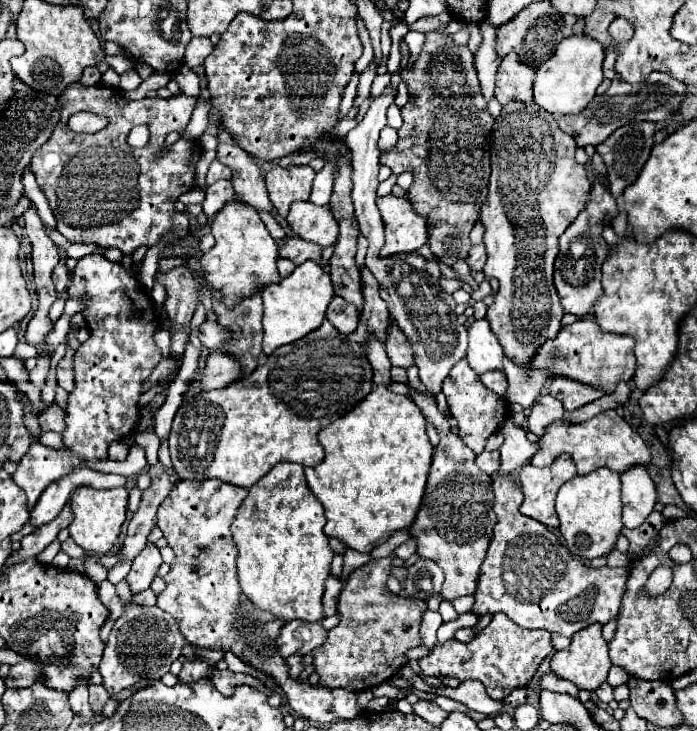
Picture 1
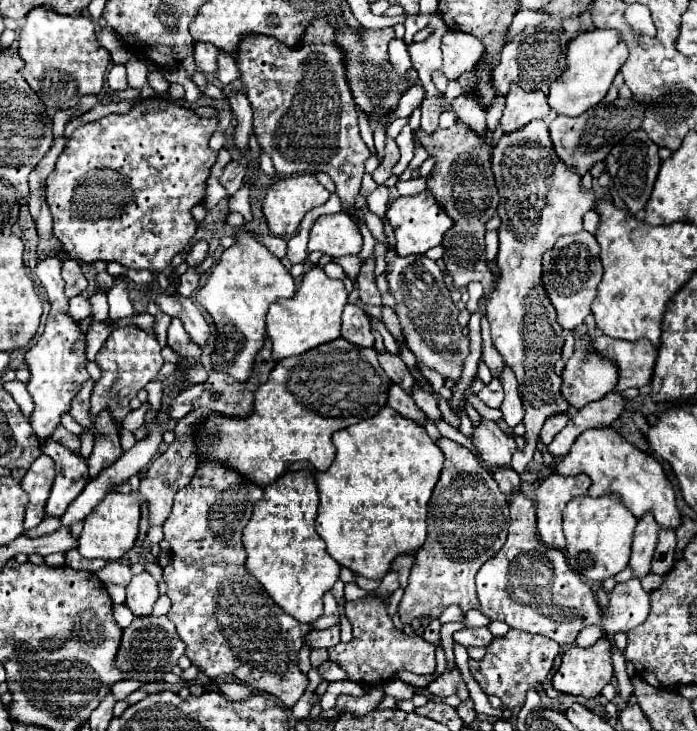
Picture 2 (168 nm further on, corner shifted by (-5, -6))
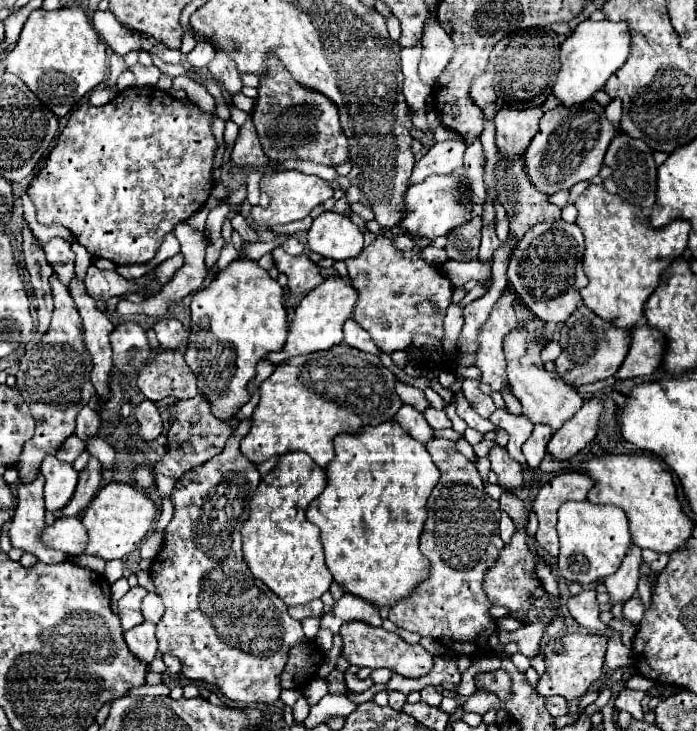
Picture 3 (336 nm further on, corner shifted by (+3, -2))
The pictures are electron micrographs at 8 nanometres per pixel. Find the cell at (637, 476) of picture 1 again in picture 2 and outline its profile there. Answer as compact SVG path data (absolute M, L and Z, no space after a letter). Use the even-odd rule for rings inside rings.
M645 514L637 522L637 528L633 534L629 568L633 570L633 576L639 580L651 572L651 560L657 546L657 532L659 532L659 526L651 514Z

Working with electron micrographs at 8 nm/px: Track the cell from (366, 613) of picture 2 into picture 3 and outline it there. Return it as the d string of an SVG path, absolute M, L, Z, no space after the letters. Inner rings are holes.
M351 620L341 626L339 634L343 636L343 650L341 656L355 666L369 666L369 668L391 668L395 674L407 676L407 678L421 678L429 674L433 666L433 656L421 646L421 644L407 644L397 634L387 632L385 628L375 628L361 620Z

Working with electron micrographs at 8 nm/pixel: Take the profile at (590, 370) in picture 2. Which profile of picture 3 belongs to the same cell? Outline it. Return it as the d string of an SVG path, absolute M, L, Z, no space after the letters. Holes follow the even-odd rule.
M581 302L577 310L565 320L559 332L559 344L561 344L561 356L555 360L555 366L557 366L555 370L567 386L577 388L577 386L611 378L619 370L627 354L629 342L627 342L627 330L611 326L609 322L603 322Z

